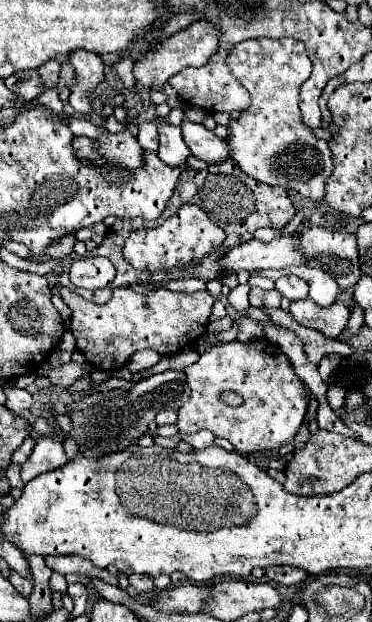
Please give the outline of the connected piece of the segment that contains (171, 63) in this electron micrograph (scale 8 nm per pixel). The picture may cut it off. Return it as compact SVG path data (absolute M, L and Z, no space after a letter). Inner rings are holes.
M199 20L199 22L193 22L189 28L173 34L171 38L163 40L163 44L155 46L151 52L145 54L143 60L139 60L133 68L133 74L135 74L135 80L141 82L147 90L151 88L157 88L157 86L163 86L173 74L177 74L179 70L183 70L185 66L203 66L211 60L211 56L217 52L219 48L219 30L205 22L205 20Z

